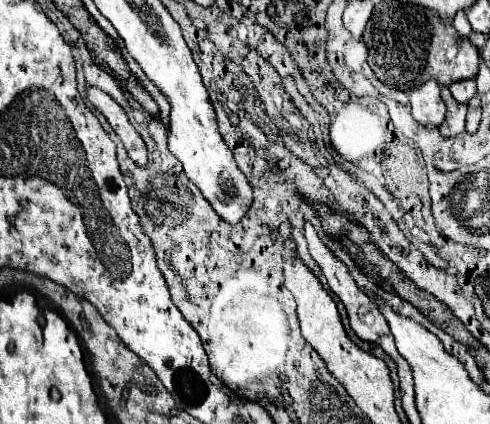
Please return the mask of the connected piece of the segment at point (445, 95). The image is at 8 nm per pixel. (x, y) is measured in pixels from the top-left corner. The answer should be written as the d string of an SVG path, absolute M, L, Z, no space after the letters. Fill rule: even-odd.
M442 86L442 100L446 104L446 120L444 124L440 124L440 132L442 136L456 136L460 132L464 132L464 122L466 122L466 104L458 104L450 90L446 86Z

